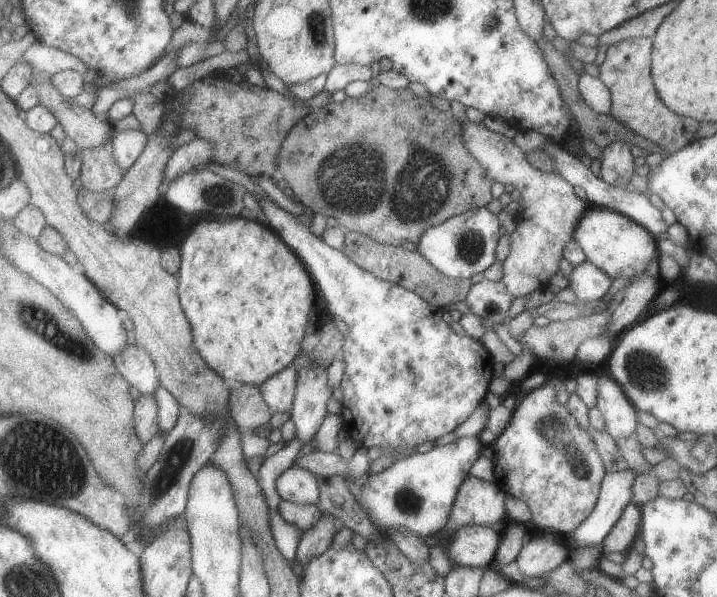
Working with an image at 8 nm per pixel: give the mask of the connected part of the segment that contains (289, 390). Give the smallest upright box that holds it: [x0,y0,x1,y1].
[261,363,299,413]

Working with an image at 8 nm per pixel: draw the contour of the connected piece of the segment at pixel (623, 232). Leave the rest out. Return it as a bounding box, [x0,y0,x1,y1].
[572,205,658,278]

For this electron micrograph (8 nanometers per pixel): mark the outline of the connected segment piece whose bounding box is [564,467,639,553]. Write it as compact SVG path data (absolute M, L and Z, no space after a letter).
M623 468L617 472L606 472L600 482L599 496L593 507L592 513L568 535L564 536L564 541L567 544L569 553L570 550L579 550L579 548L587 548L587 546L599 546L601 540L609 534L609 530L619 520L623 509L627 504L631 503L631 486L635 482L639 474L635 474L631 468Z

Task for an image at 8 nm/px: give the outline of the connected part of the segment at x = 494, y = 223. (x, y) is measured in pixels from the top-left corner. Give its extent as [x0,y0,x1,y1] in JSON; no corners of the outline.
[416,208,501,279]

